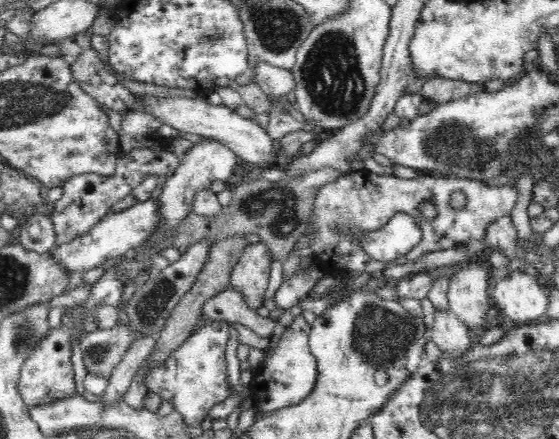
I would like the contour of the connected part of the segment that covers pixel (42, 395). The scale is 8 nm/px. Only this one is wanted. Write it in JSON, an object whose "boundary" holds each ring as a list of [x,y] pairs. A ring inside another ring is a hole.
{"boundary":[[[62,326],[60,331],[50,331],[47,337],[32,349],[33,353],[30,353],[24,362],[18,381],[19,393],[27,406],[52,403],[70,397],[70,394],[76,392],[70,356],[72,356],[72,339],[79,340],[78,331],[80,330],[80,327],[76,327],[72,331],[66,326]]]}

